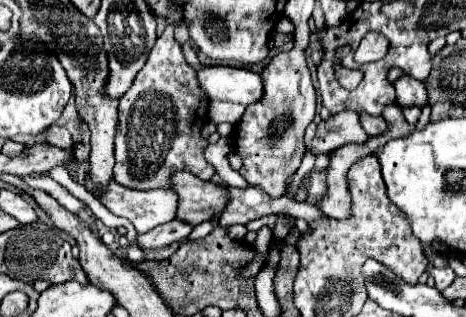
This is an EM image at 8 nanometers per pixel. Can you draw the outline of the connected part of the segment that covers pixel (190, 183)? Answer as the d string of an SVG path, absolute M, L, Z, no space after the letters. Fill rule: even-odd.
M177 172L173 176L173 190L179 194L177 218L191 226L213 220L213 216L219 216L229 202L229 190L225 184L203 182L191 172Z

